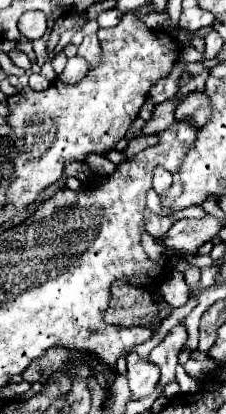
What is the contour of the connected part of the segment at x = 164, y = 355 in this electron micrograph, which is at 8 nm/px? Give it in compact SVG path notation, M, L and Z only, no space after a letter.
M176 325L166 337L164 341L152 349L152 353L148 355L150 361L154 361L160 371L162 371L162 377L160 377L160 385L166 387L168 383L172 383L176 379L174 375L174 369L178 365L178 353L182 349L182 345L186 343L188 339L188 333L186 333L186 327L184 325Z

